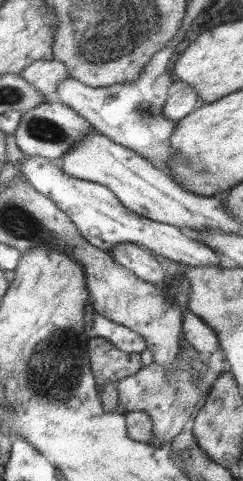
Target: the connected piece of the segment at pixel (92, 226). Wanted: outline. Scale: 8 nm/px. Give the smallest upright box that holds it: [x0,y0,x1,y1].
[18,156,218,267]

